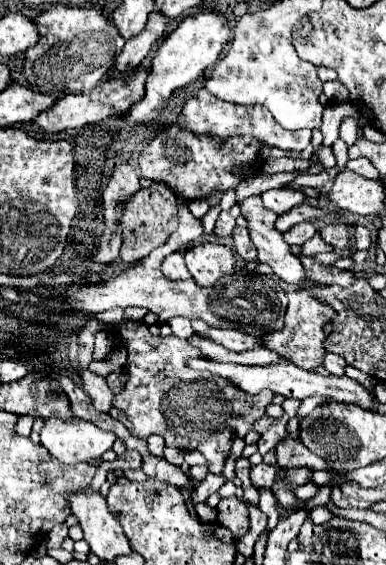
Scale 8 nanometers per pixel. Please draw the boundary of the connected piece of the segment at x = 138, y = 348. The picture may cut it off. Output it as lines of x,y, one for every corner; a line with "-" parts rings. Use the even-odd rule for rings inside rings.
123,322
117,330
117,340
127,348
127,364
125,370
129,374
123,392
115,396
115,408
109,412
115,420
119,420
135,438
147,438
151,434
163,436
167,446
187,450
199,450
207,458
207,466
211,474
223,474
223,466
231,454
233,438
243,438
251,432
255,420
265,416
265,408
273,400
273,392
259,392
255,396
245,394
233,386
233,382
219,378
207,372
195,372
187,366
191,358
203,358
203,352
191,346
187,340
177,338
175,334
169,336
153,336
145,322

